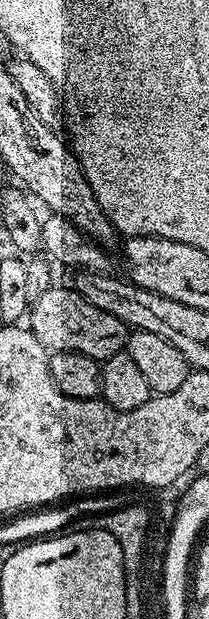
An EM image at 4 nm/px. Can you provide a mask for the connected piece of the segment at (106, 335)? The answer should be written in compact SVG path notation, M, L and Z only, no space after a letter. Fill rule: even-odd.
M53 286L47 288L42 295L35 297L28 309L26 324L31 328L34 338L38 338L38 342L42 342L42 346L47 348L49 353L77 352L103 362L128 347L130 329L122 322L122 318L114 318L114 314L106 314L106 310L98 310L98 306L90 306L90 302L86 302L86 298L79 296L71 287Z

